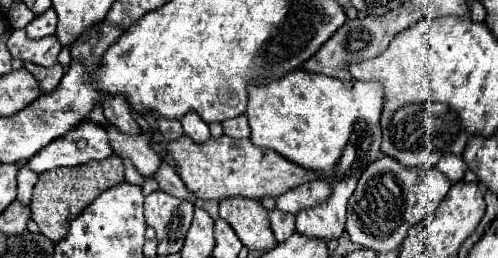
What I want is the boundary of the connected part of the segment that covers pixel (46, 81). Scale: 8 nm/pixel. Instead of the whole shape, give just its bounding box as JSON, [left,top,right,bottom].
[23,62,65,94]

